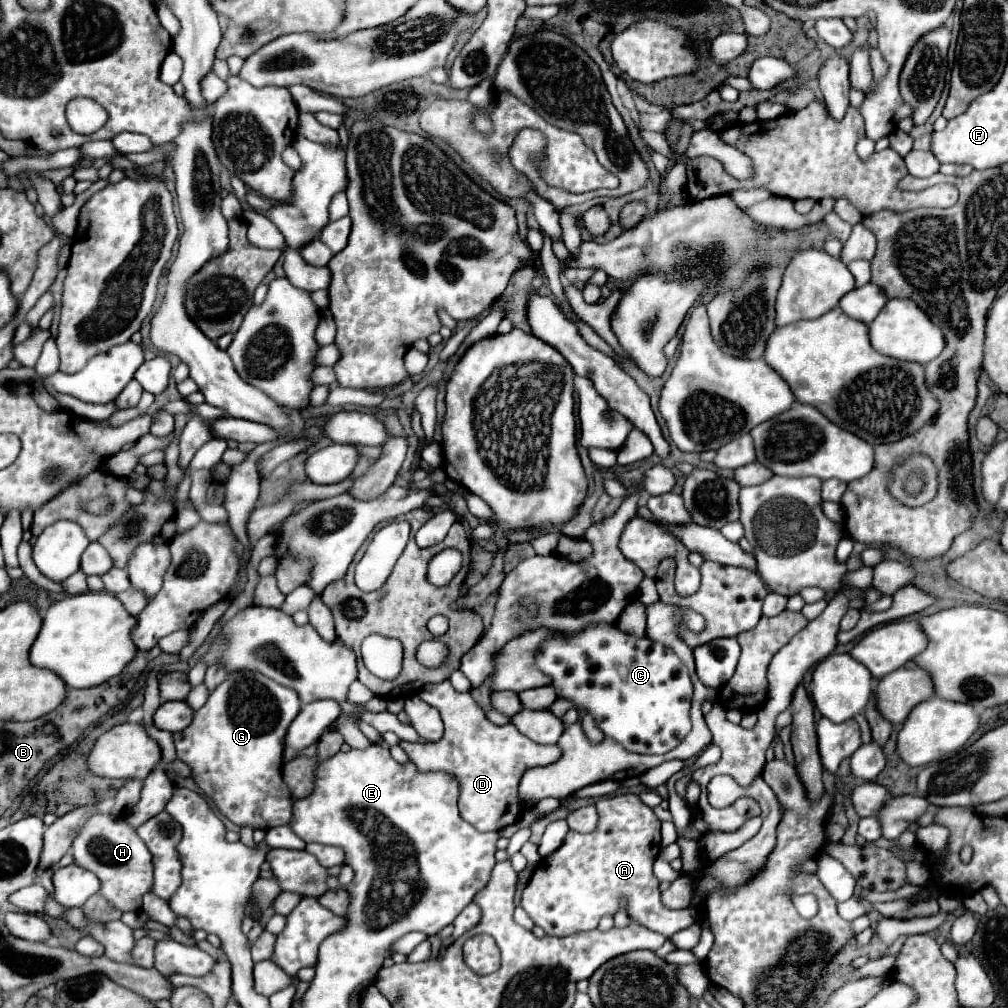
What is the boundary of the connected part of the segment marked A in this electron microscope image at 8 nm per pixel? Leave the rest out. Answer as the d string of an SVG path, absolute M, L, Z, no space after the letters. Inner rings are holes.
M627 793L599 799L597 813L599 823L595 831L583 834L570 830L563 845L535 867L521 897L521 907L535 925L557 937L591 931L601 917L619 911L621 899L627 901L629 919L665 937L673 937L695 923L693 909L675 911L661 903L659 879L653 875L653 861L661 849L661 821L653 809L643 805L639 795Z

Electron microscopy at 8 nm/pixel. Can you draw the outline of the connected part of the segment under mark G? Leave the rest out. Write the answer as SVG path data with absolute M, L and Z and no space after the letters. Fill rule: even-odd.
M235 671L213 689L207 703L195 713L193 723L181 733L173 733L177 757L191 767L195 785L217 805L217 809L237 827L273 829L289 825L293 817L295 797L281 777L283 767L283 739L291 721L299 715L301 701L295 689L287 689L271 681L259 671Z

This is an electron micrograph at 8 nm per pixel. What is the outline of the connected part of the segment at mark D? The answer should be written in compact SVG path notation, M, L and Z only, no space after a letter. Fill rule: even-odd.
M451 681L437 685L425 685L421 689L423 701L437 707L443 713L445 735L441 741L431 745L417 745L399 741L399 747L407 751L409 759L421 773L447 771L459 781L459 813L479 831L499 831L503 827L503 815L509 807L509 825L521 815L521 803L517 799L517 785L521 775L529 767L543 767L559 761L559 745L539 745L529 737L521 735L515 725L493 725L485 711L473 701L469 693L457 693Z

